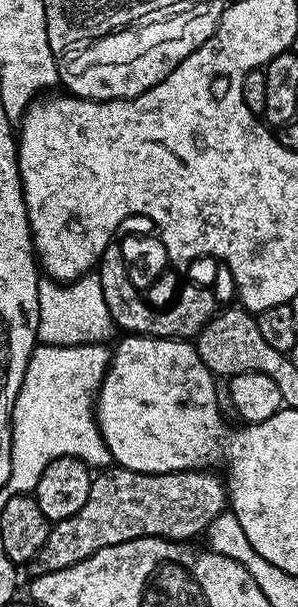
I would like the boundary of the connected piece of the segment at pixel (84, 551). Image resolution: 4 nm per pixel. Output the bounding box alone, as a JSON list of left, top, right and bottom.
[27,465,227,576]

